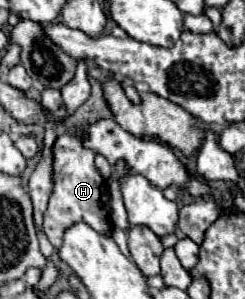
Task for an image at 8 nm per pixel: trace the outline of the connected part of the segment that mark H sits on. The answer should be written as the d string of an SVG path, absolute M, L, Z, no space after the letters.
M61 134L53 146L53 194L49 198L49 208L43 218L43 230L49 236L51 244L59 248L63 244L63 234L77 222L85 222L95 228L99 234L111 234L111 206L109 206L109 190L105 186L105 178L99 174L95 166L95 152L85 148L81 140L71 140L71 136Z

